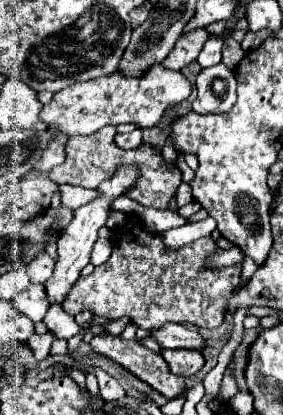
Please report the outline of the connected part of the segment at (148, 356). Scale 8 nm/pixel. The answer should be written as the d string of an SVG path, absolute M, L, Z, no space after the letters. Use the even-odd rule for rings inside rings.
M97 335L91 339L91 349L121 363L125 369L129 369L133 375L149 383L165 397L173 399L185 391L185 379L173 375L165 359L159 353L153 353L151 349L143 347L139 341L125 341L121 337Z

